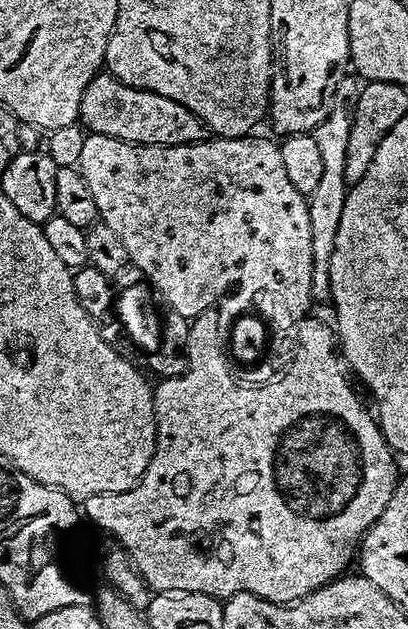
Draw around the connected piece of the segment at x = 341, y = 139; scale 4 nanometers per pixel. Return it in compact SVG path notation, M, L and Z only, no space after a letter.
M348 72L341 84L337 84L335 100L331 103L331 111L327 119L313 131L317 140L317 148L321 151L322 175L314 192L306 195L309 208L309 229L313 232L313 264L315 265L315 281L313 298L316 303L327 302L331 297L331 281L329 280L329 264L331 253L337 244L337 228L341 228L341 212L345 212L348 184L345 180L345 152L349 152L349 132L351 116L355 101L359 98L361 82L354 73Z

